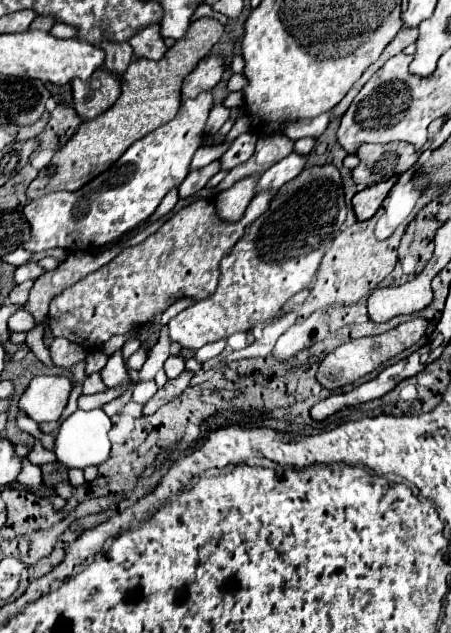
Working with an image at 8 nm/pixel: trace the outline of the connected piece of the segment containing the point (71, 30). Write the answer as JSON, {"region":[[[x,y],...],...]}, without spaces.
{"region":[[[57,22],[51,30],[51,34],[55,38],[75,38],[77,36],[77,28],[71,26],[71,24],[63,24],[63,22]]]}

